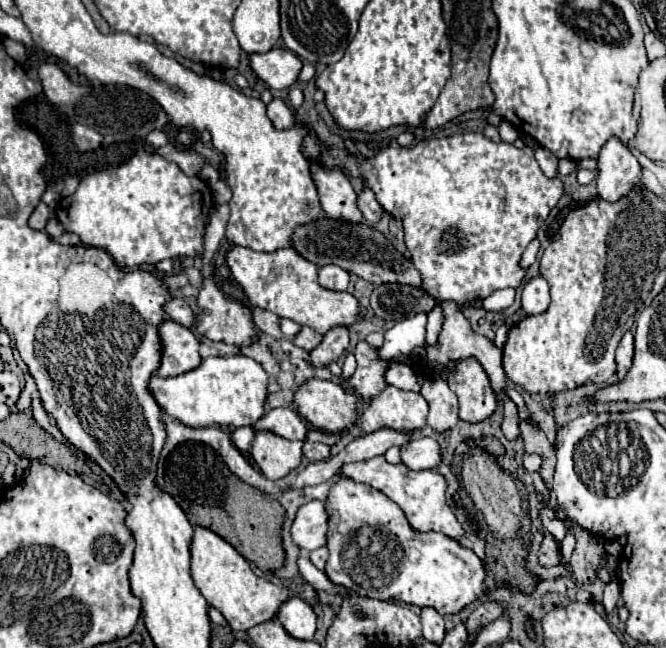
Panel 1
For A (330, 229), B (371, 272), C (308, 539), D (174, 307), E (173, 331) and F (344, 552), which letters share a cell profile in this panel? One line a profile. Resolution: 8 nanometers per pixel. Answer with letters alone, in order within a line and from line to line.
A B
C
D
E
F

